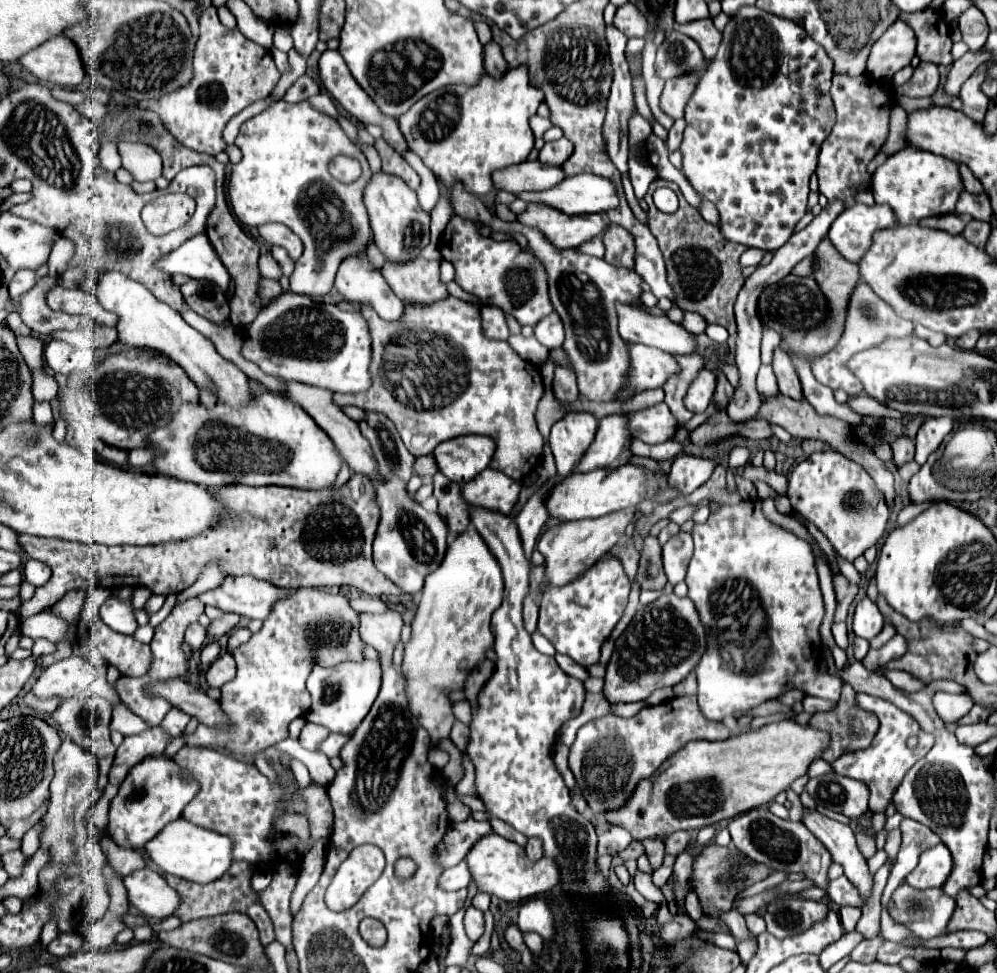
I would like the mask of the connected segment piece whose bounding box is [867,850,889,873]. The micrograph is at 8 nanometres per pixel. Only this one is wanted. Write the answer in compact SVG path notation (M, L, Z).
M878 850L871 859L867 859L867 865L869 865L869 871L875 873L879 867L883 867L887 863L887 853L884 850Z

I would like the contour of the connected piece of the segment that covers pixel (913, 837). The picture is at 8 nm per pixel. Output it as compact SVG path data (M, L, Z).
M903 819L901 821L901 849L897 855L897 885L891 885L891 893L901 885L901 881L909 875L913 865L917 865L919 855L937 845L941 839L937 833L933 833L929 827L913 821L913 819Z

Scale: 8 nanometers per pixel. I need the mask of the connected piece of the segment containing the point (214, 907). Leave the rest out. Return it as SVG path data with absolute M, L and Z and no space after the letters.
M233 861L231 867L227 869L227 873L223 873L219 879L215 879L215 881L211 881L207 885L193 885L191 881L165 875L167 883L173 885L173 889L181 897L181 903L175 909L173 915L179 917L181 921L193 921L193 919L199 919L199 917L213 917L213 915L221 915L221 913L229 913L229 911L239 911L239 913L245 913L245 915L249 915L253 919L253 923L259 929L261 943L269 945L271 941L275 941L273 923L271 923L267 911L261 907L261 903L257 899L257 893L249 887L251 873L253 873L253 867L249 863L245 863L245 861Z

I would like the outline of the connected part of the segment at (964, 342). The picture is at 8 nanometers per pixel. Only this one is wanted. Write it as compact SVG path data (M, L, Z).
M969 331L969 333L965 333L963 337L959 337L955 341L955 347L959 347L959 349L973 349L977 339L979 339L979 335L981 335L979 331Z

